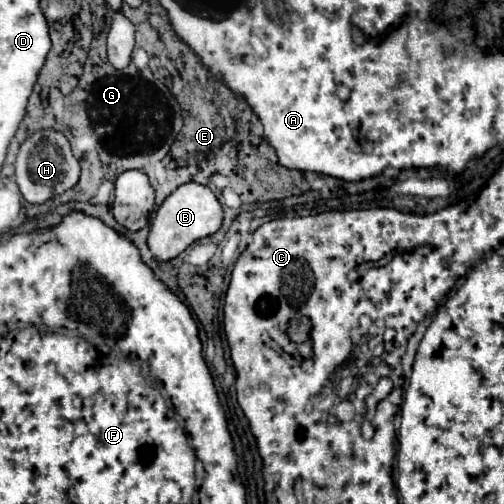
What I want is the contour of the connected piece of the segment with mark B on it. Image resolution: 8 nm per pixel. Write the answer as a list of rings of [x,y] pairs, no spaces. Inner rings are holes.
[[[188,182],[178,186],[158,208],[154,222],[150,224],[148,248],[156,260],[172,260],[184,252],[194,240],[214,234],[222,224],[222,206],[208,186]]]

